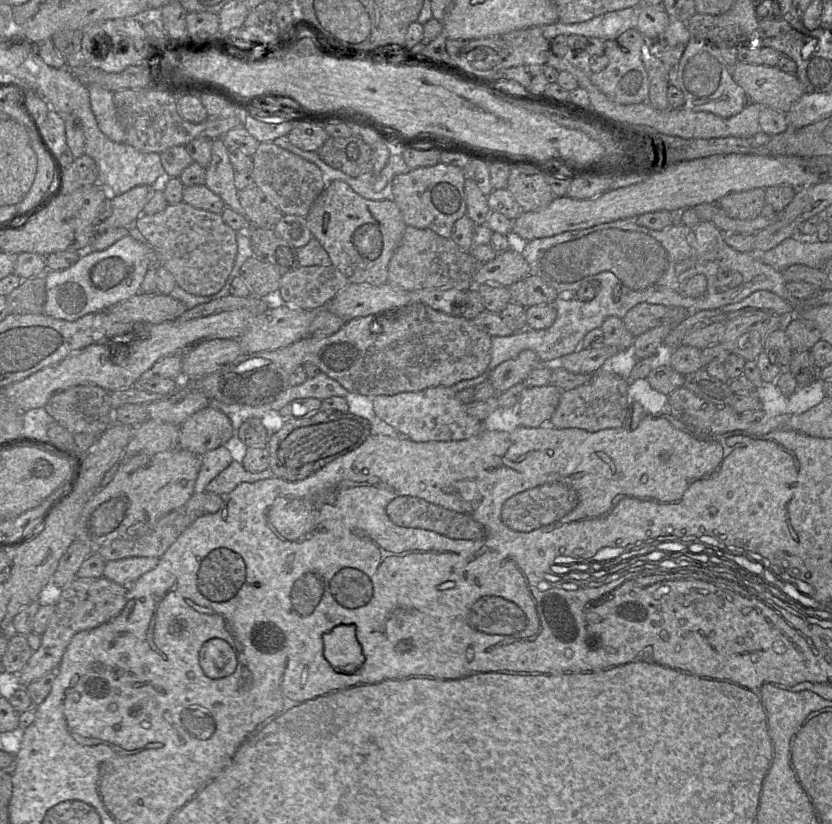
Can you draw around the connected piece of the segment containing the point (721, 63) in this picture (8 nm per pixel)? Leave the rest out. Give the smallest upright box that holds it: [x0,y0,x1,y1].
[672,36,747,118]

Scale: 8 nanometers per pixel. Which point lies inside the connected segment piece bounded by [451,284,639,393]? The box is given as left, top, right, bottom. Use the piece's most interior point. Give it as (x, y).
(575, 318)

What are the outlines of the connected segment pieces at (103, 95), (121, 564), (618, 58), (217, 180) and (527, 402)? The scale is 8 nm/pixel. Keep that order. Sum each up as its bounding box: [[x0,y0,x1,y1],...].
[[88,84,125,143],[103,557,158,586],[590,40,649,104],[205,139,245,216],[517,385,562,426]]

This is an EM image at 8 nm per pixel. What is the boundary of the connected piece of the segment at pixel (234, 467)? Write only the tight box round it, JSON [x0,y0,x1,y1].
[204,460,274,495]

